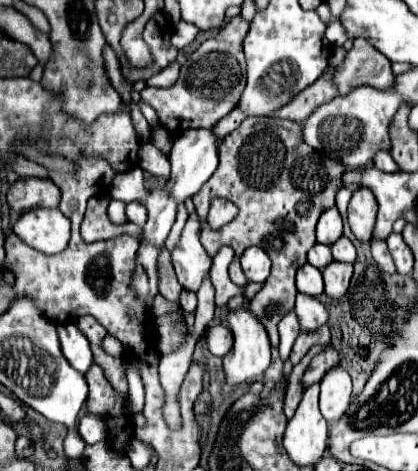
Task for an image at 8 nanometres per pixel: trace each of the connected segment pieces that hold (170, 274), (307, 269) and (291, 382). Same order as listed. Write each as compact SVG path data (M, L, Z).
M164 248L164 252L160 254L160 294L166 298L166 302L178 306L180 300L180 284L176 280L172 262L170 262L170 252Z
M304 264L300 268L300 272L296 272L296 286L300 292L304 294L312 294L312 296L320 296L324 292L324 280L322 280L322 272L318 268L314 268L312 264Z
M312 346L312 348L308 350L308 354L300 360L300 364L296 364L294 370L292 370L292 374L288 376L288 386L286 386L286 396L284 396L284 414L286 414L286 418L292 418L298 408L298 404L300 404L300 398L302 398L300 378L302 378L302 374L304 374L306 366L308 366L310 360L312 360L316 354L320 354L322 350L324 350L322 346Z

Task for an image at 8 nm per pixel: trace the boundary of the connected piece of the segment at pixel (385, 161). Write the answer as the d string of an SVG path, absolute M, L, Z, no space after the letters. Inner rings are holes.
M380 150L380 152L376 152L376 156L374 156L372 162L374 162L374 166L380 168L382 172L396 172L396 170L398 170L398 166L394 164L394 158L390 156L388 150Z

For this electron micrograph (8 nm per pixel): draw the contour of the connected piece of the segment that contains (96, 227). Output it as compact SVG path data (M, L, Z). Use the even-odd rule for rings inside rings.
M92 196L88 200L88 208L82 220L82 238L86 242L108 240L120 234L132 234L140 238L140 228L136 224L122 224L122 226L112 224L106 216L106 204L108 204L108 198L100 198L100 196Z

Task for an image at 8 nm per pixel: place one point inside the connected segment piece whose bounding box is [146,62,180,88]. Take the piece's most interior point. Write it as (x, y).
(165, 79)

